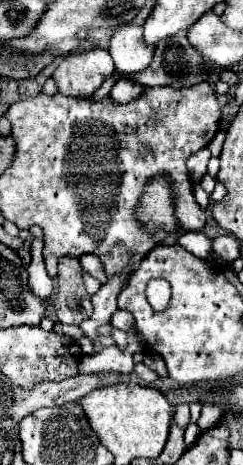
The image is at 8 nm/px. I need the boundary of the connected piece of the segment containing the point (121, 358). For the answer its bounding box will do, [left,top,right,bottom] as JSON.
[79,345,135,373]

